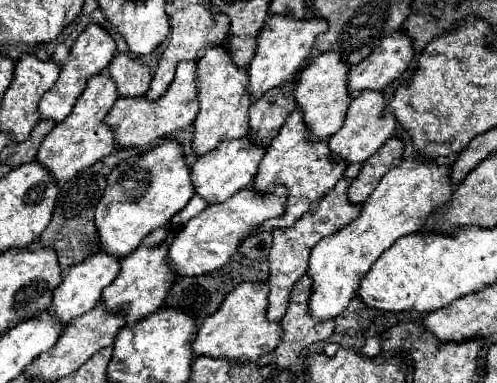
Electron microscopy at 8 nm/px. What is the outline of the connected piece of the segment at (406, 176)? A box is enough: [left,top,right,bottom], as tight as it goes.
[306,160,454,322]

